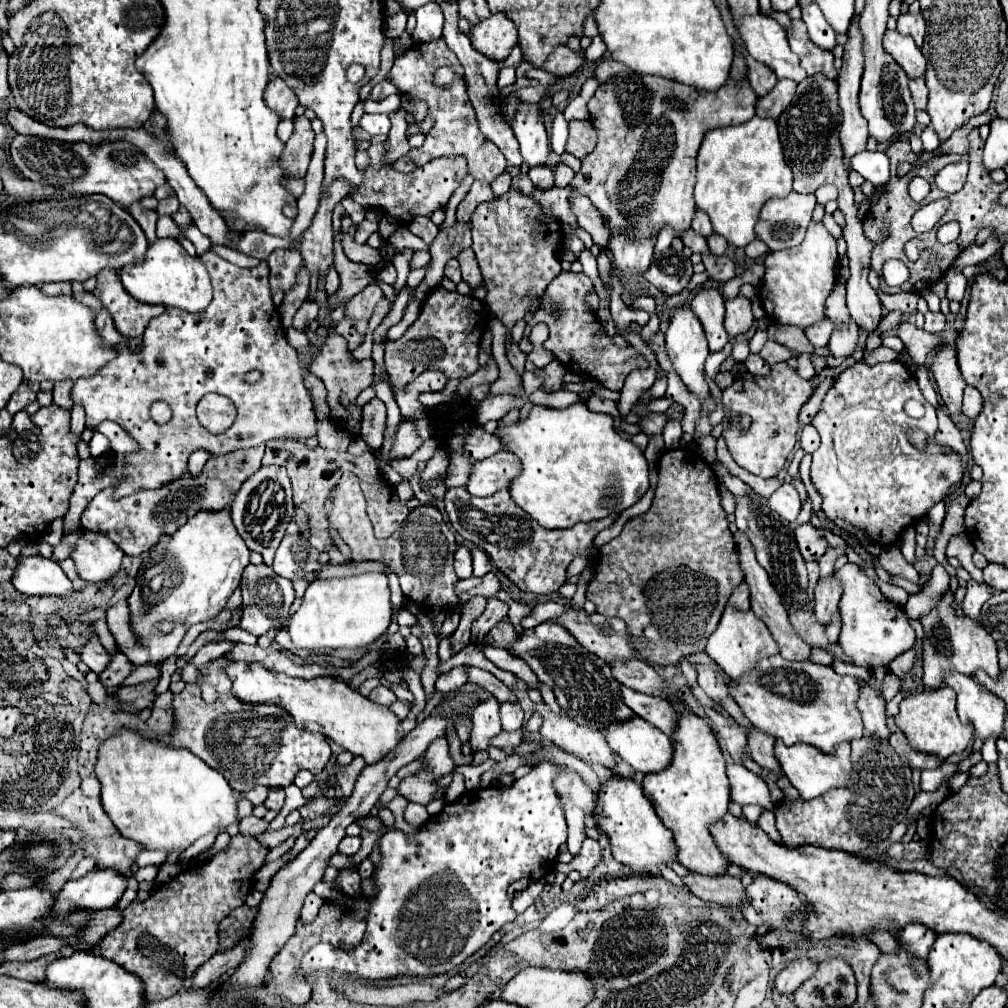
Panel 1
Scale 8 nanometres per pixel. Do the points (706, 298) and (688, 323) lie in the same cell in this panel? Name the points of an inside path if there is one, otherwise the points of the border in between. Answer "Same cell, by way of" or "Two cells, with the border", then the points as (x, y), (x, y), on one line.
Two cells, with the border (689, 305), (692, 306), (694, 314), (697, 314), (699, 316), (699, 319), (701, 320), (701, 325), (703, 326), (710, 352)

